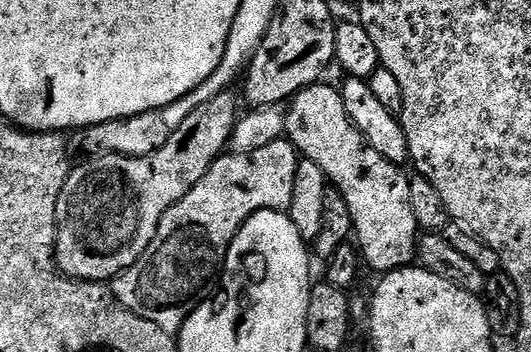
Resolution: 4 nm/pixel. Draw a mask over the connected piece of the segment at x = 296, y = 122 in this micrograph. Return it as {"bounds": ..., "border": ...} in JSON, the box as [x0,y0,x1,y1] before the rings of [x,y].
{"bounds":[286,82,421,274],"border":[[[327,82],[310,84],[308,88],[302,88],[296,96],[291,97],[286,109],[286,139],[290,140],[302,159],[317,162],[317,166],[321,166],[321,170],[327,176],[330,187],[335,188],[345,198],[345,206],[349,206],[351,215],[353,236],[366,265],[368,262],[378,274],[408,267],[416,259],[417,241],[421,236],[419,223],[413,214],[413,202],[409,202],[411,182],[408,173],[403,173],[404,169],[400,165],[381,158],[381,154],[377,154],[377,150],[369,146],[361,130],[357,130],[357,126],[349,118],[343,93],[338,87],[330,88]]]}

